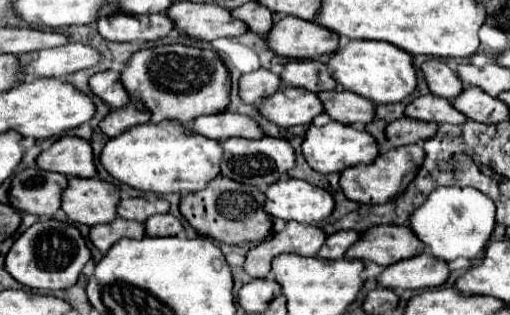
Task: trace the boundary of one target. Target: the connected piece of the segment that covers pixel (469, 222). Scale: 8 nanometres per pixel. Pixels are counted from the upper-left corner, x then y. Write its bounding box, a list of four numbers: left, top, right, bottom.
[410,186,494,262]

